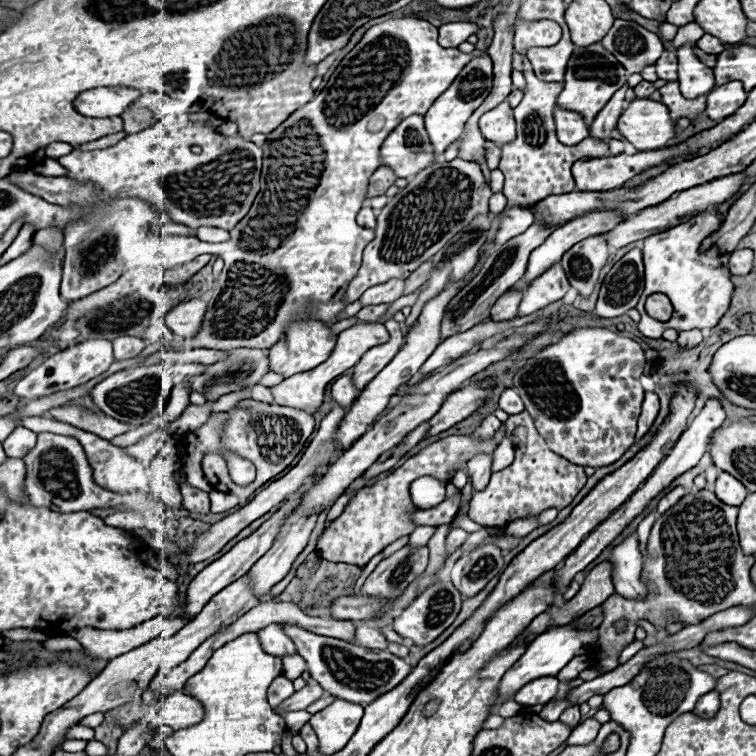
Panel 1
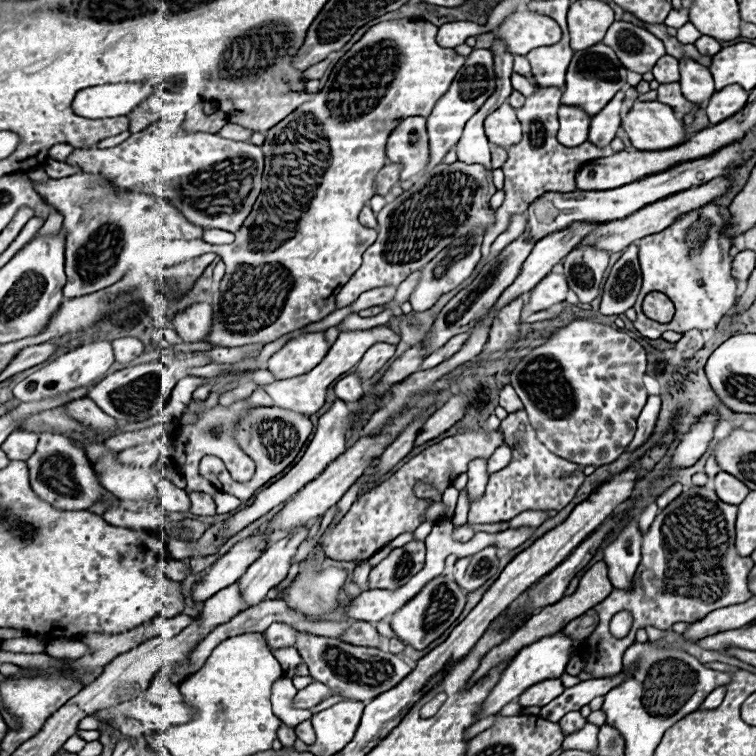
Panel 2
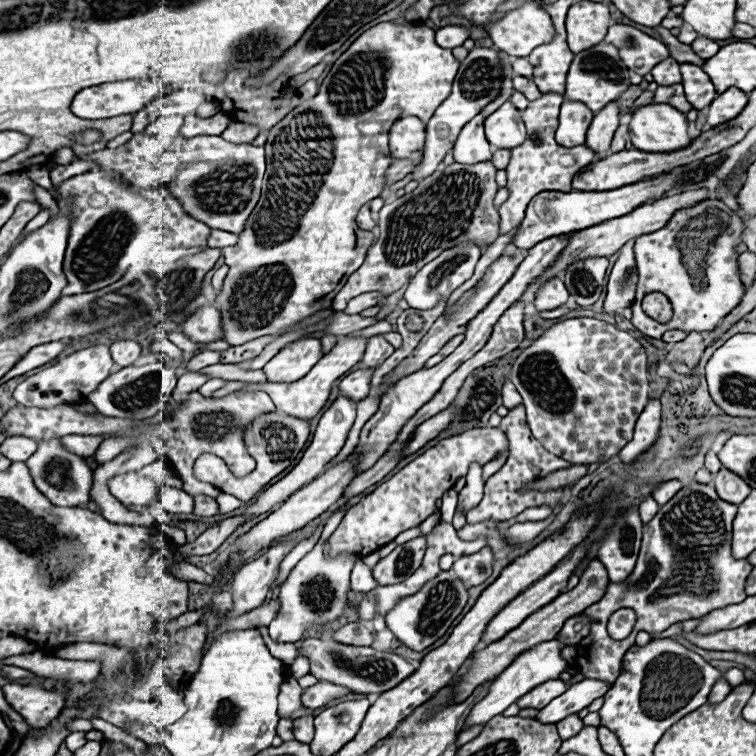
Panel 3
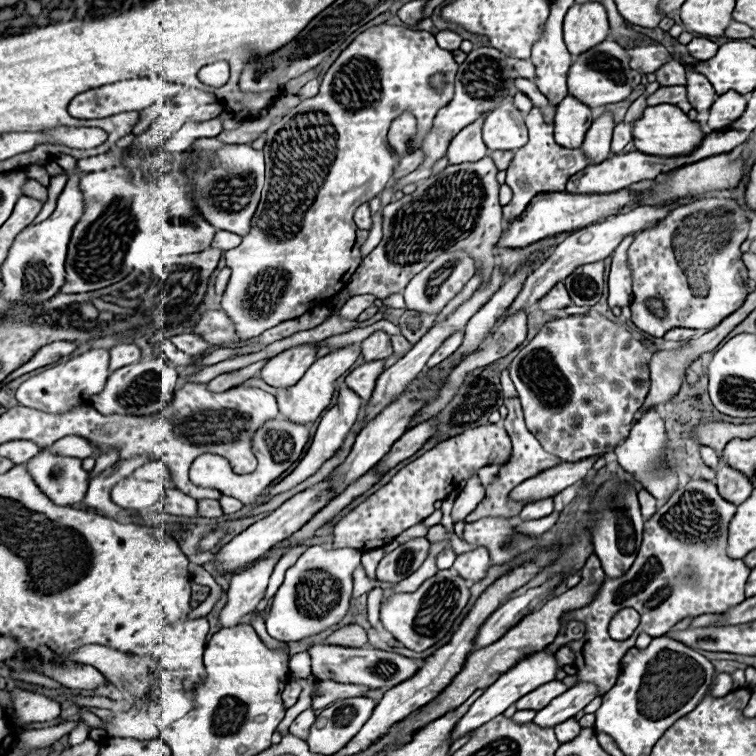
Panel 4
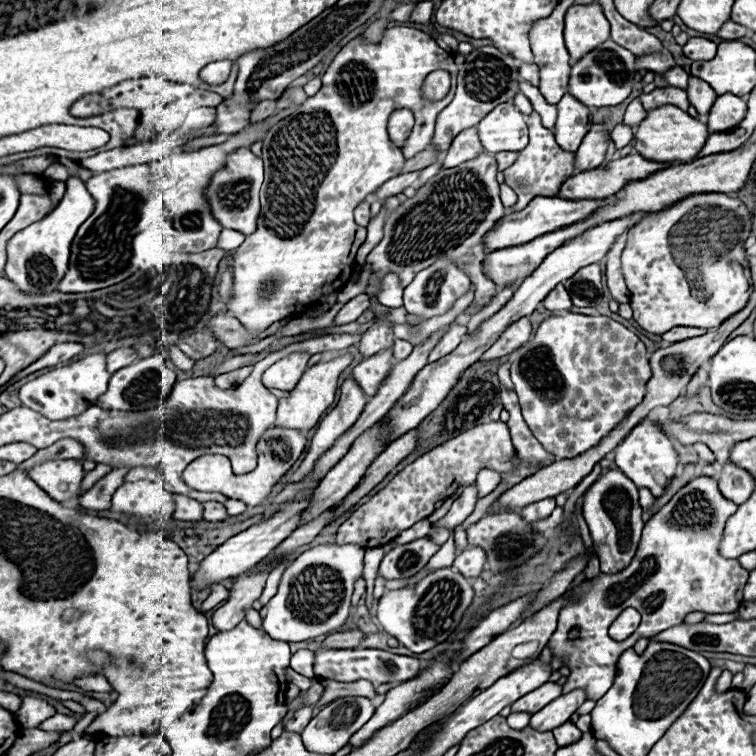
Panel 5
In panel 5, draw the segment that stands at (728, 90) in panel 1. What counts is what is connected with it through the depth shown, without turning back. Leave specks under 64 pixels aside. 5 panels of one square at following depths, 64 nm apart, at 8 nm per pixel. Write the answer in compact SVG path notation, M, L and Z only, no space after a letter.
M722 94L708 114L708 130L722 132L738 126L746 114L746 102L736 94Z

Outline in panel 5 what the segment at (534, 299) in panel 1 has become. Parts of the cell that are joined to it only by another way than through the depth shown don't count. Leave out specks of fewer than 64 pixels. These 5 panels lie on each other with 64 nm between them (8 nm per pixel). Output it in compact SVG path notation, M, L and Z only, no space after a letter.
M558 284L544 300L542 300L542 306L546 310L570 310L572 308L572 300L566 292L566 288L562 284Z

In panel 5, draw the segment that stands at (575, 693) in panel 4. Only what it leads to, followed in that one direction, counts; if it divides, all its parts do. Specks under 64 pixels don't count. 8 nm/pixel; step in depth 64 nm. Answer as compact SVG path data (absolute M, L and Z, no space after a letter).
M572 690L568 694L558 696L554 702L538 710L538 714L532 714L530 726L536 730L554 730L554 726L560 726L562 722L568 722L568 718L586 702L586 692L584 690Z

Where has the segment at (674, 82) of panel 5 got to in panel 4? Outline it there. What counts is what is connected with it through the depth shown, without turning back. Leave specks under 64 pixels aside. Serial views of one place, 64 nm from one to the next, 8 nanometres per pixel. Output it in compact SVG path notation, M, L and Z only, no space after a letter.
M674 59L664 66L660 66L654 74L656 74L656 82L660 86L684 86L686 84L684 66Z

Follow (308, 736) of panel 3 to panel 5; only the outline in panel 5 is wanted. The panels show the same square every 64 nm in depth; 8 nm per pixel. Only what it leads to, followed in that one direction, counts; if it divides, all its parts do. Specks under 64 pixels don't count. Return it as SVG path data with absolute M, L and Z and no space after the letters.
M304 706L304 710L298 710L298 712L294 714L294 718L286 724L286 730L300 734L300 732L308 726L310 718L312 718L312 706Z

